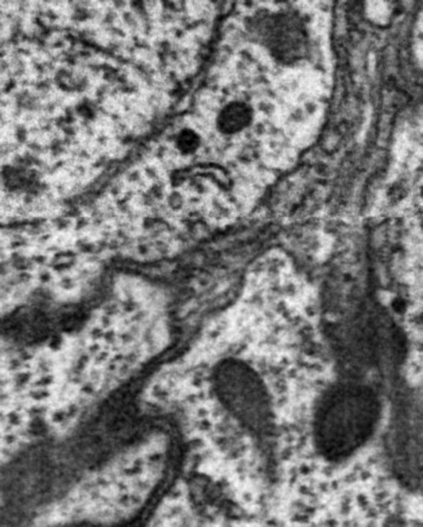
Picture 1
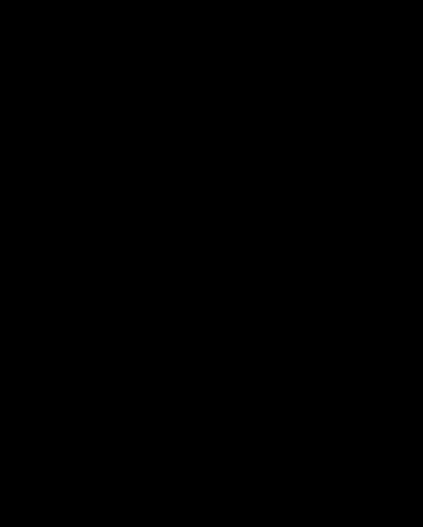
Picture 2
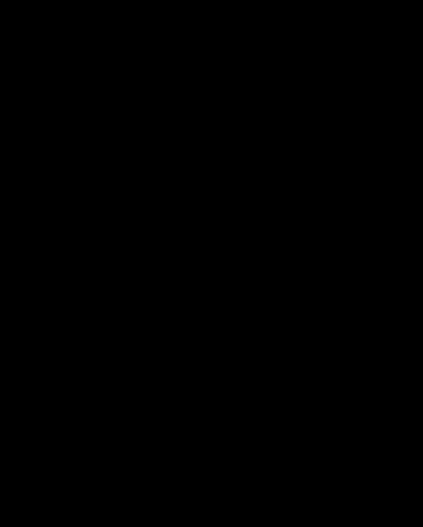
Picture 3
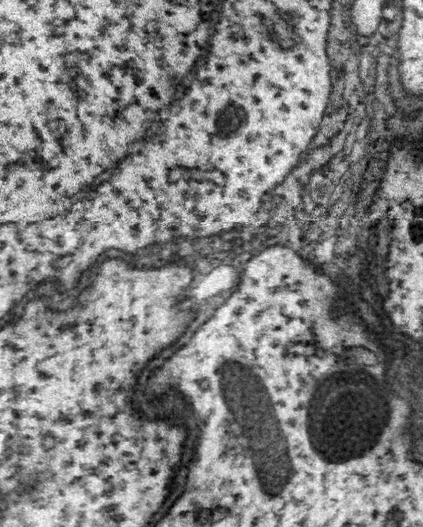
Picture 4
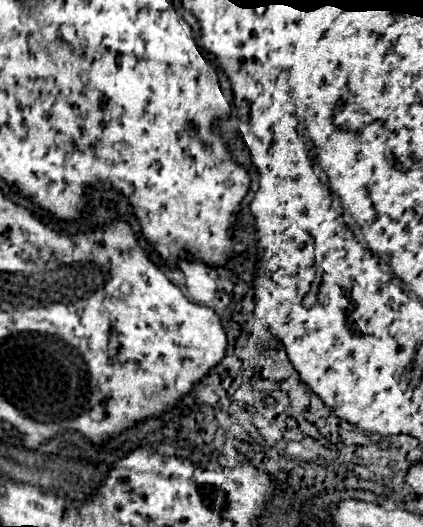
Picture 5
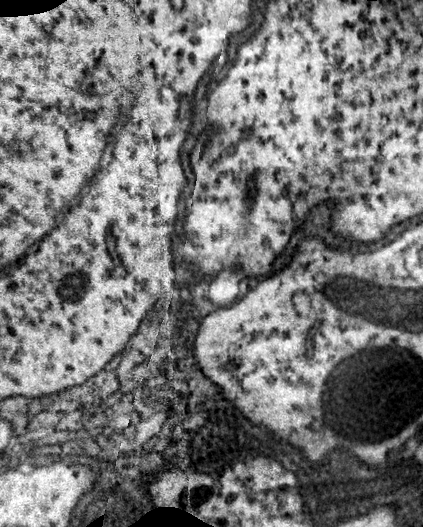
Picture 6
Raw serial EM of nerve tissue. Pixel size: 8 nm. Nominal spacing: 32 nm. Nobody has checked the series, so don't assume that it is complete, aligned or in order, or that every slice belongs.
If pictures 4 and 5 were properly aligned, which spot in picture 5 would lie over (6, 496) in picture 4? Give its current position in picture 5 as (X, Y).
(39, 24)

